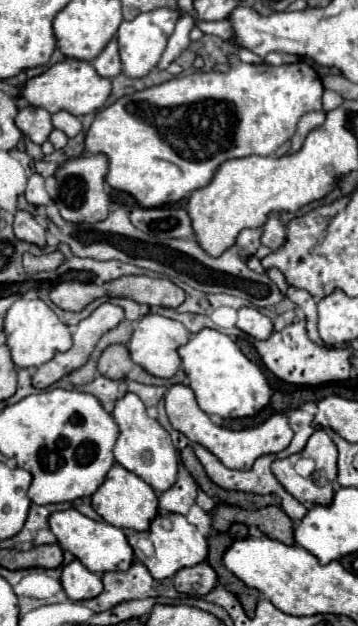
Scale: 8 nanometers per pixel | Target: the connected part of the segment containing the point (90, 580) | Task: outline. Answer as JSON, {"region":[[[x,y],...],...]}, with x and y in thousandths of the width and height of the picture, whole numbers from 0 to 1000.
{"region":[[[204,895],[198,901],[176,904],[170,933],[182,949],[209,962],[271,955],[271,949],[282,949],[288,942],[288,930],[277,917],[243,911],[221,895]]]}

